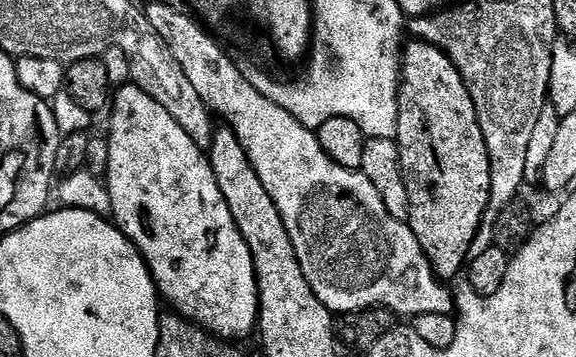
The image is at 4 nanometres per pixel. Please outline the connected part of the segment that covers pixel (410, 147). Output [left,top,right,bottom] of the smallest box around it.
[398,40,490,283]

